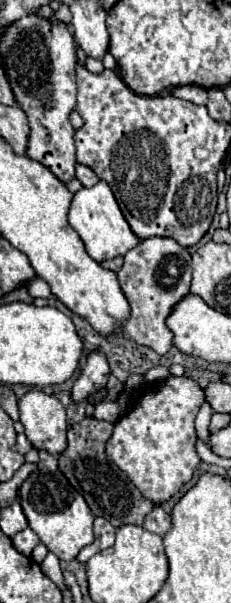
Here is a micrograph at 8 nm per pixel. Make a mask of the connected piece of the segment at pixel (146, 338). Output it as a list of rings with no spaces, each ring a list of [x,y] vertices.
[[[152,236],[140,240],[140,244],[124,256],[124,264],[118,272],[122,292],[126,294],[132,310],[130,320],[122,324],[122,334],[138,342],[140,346],[152,348],[158,354],[168,352],[168,348],[172,348],[172,332],[168,332],[164,320],[168,318],[168,312],[172,312],[172,304],[176,304],[176,300],[182,300],[188,294],[190,276],[190,252],[184,246],[180,246],[174,238]]]

